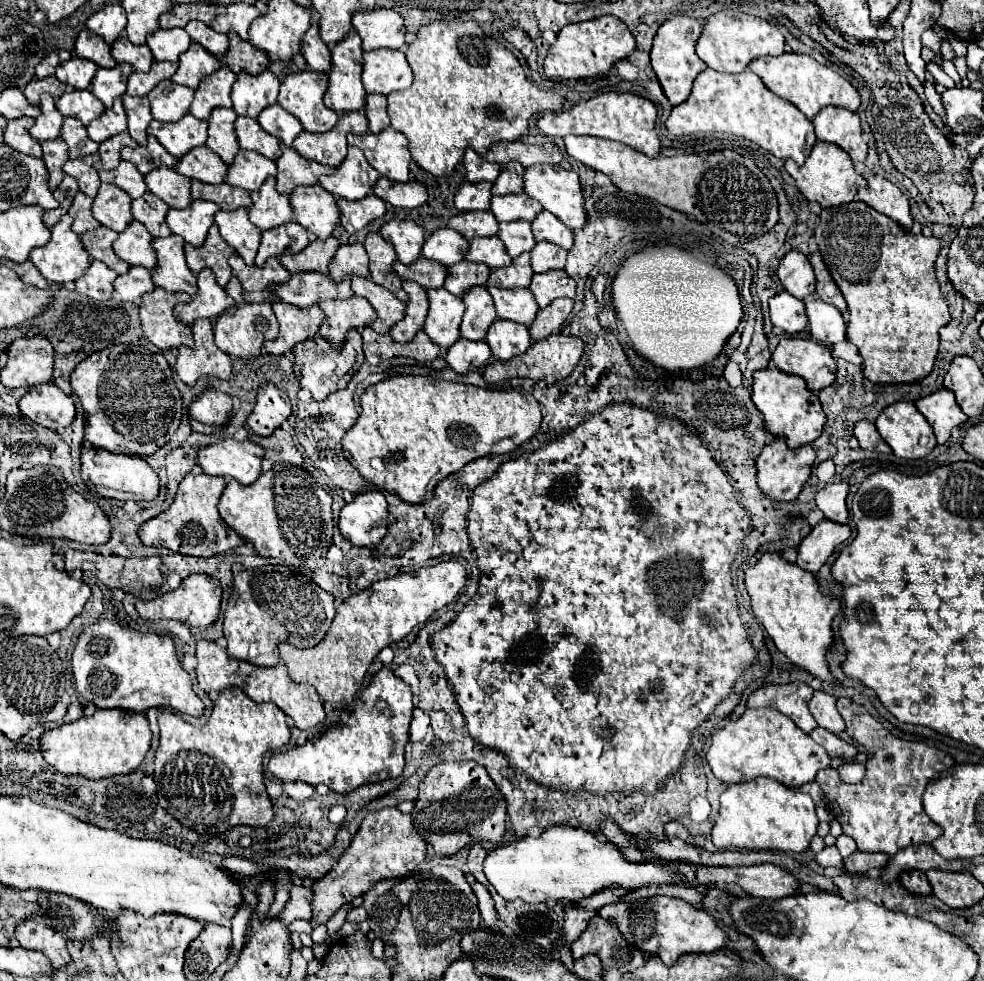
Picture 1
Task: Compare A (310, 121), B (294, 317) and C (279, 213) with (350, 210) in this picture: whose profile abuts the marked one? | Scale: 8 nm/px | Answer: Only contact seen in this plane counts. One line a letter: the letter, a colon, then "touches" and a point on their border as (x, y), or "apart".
A: apart
B: apart
C: apart

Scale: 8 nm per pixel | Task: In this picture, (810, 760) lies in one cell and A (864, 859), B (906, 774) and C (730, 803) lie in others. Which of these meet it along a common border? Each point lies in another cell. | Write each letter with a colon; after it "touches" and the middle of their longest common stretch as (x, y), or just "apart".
A: apart
B: touches (819, 771)
C: touches (765, 777)

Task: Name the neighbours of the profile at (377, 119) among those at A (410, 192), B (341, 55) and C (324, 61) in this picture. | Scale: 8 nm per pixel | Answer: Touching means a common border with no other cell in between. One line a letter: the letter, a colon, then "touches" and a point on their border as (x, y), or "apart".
A: apart
B: touches (365, 102)
C: apart

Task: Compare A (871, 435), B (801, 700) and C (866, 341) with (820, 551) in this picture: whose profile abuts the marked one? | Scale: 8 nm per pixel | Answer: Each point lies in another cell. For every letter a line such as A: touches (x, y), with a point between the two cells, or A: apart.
A: apart
B: apart
C: apart

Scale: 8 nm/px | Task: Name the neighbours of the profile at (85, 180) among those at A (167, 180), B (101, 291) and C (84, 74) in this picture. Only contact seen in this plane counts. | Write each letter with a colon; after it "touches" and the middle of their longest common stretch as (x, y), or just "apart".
A: apart
B: apart
C: apart

